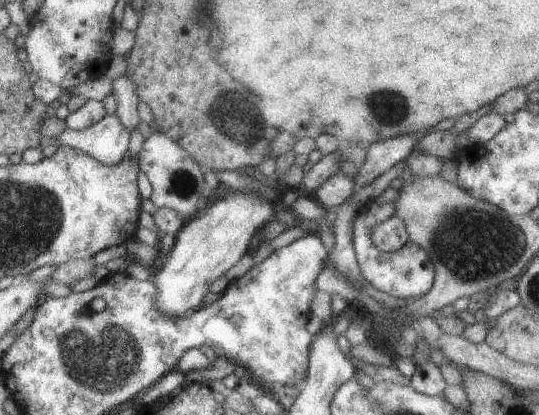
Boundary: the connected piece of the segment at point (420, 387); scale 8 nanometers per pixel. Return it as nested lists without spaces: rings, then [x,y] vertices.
[[[426,346],[418,348],[413,357],[418,366],[411,377],[410,386],[418,393],[440,397],[443,396],[447,383],[442,377],[439,366],[429,360],[430,354],[430,349],[426,350]]]

